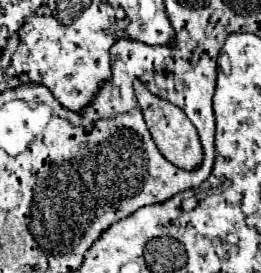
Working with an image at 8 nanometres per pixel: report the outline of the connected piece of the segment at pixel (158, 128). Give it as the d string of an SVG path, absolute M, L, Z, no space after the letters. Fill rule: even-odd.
M140 80L134 82L134 90L136 90L138 104L142 108L144 120L148 124L148 130L150 130L158 150L164 154L164 158L168 158L174 166L180 166L184 170L194 170L196 166L200 166L202 156L204 156L202 154L202 144L200 144L200 138L198 138L198 132L196 132L194 124L188 120L188 116L178 106L174 106L172 102L154 96Z

